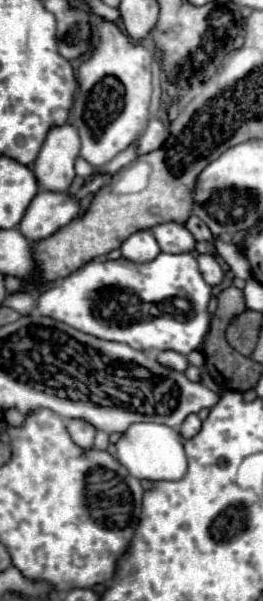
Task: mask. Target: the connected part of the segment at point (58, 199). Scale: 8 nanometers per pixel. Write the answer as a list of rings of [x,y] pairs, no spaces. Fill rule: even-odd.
[[[40,190],[20,220],[18,230],[30,242],[40,242],[70,224],[78,216],[78,210],[80,204],[74,196]]]

